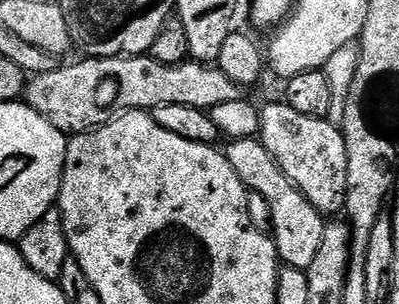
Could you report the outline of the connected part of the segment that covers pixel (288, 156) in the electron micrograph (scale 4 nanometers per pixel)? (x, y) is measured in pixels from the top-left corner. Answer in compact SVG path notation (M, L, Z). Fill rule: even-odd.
M283 100L276 101L273 105L266 106L265 109L261 108L259 115L258 139L270 151L274 163L282 167L284 174L300 188L302 195L306 195L306 199L310 199L310 203L319 213L339 214L343 210L346 195L346 139L343 128L329 121L327 117L313 119L310 115L301 115Z

